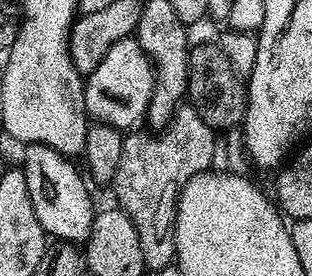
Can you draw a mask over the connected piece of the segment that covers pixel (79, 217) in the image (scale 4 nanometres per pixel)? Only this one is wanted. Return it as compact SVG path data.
M35 143L26 146L24 151L23 170L31 193L31 205L35 205L35 217L39 217L39 225L43 225L46 236L63 243L84 244L91 233L95 214L93 199L85 188L86 176L77 172L72 158L60 155L47 145Z

